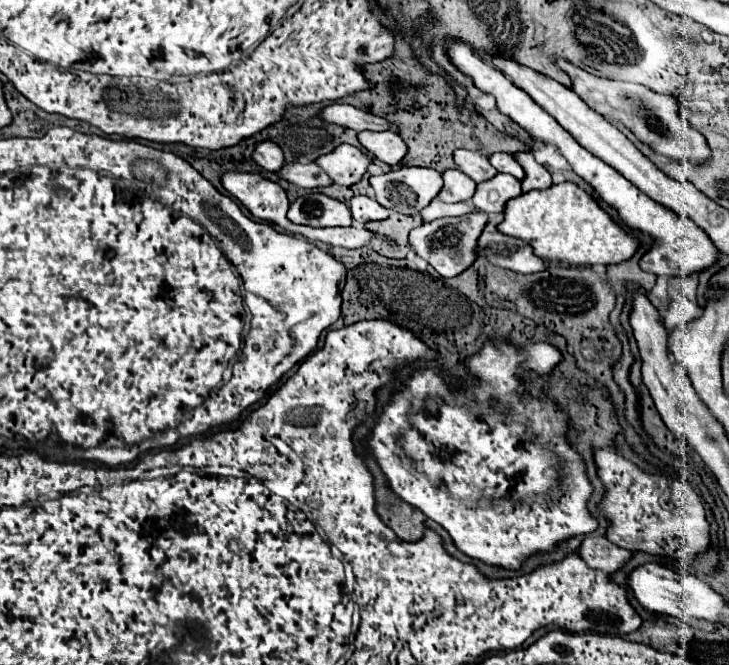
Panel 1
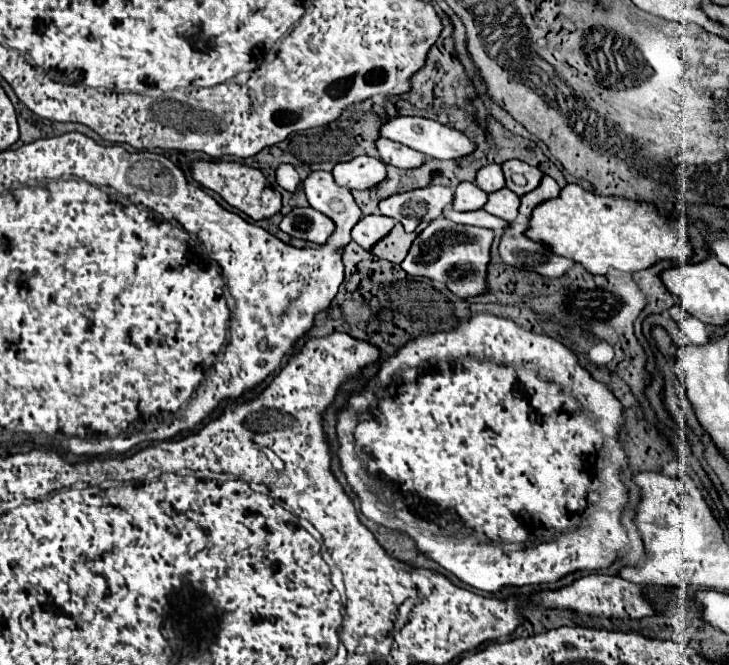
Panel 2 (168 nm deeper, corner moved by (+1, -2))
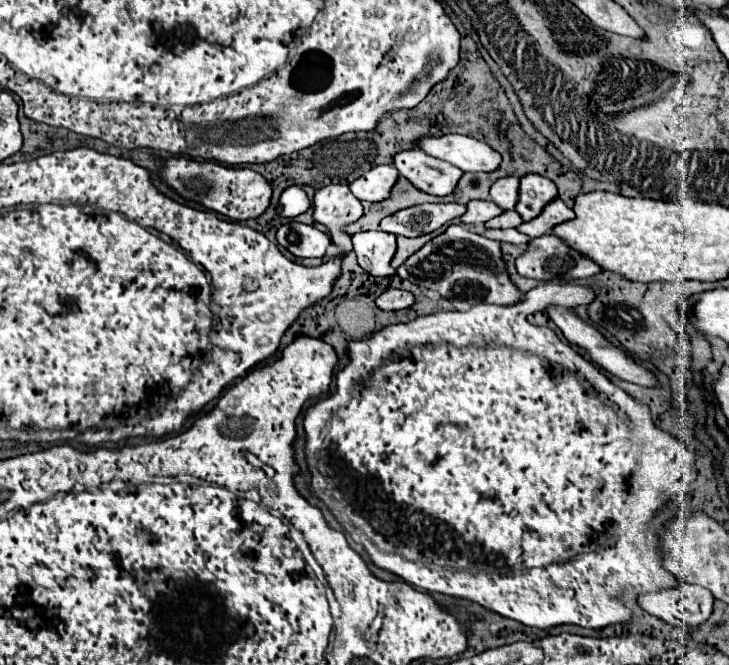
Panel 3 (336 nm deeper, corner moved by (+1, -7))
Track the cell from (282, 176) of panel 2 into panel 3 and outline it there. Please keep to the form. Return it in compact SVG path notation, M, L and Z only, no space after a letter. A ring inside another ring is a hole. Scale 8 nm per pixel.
M289 186L277 204L277 214L283 218L297 218L309 208L309 198L301 186Z

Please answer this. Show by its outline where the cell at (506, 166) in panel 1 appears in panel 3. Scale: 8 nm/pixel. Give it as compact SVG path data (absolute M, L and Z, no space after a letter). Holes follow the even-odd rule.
M527 174L521 178L521 188L519 188L519 202L517 202L517 214L523 218L523 222L529 222L541 214L541 210L557 198L557 186L549 182L543 176L537 174Z

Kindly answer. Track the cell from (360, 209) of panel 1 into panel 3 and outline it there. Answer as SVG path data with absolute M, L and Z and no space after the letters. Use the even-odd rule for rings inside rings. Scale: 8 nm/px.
M369 230L369 232L357 232L353 238L353 252L357 254L359 266L379 278L395 276L397 270L391 266L393 254L397 250L395 236L381 232L381 230Z

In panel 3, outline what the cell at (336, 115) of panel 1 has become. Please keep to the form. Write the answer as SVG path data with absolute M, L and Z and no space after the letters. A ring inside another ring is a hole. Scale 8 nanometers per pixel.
M447 134L441 138L423 138L419 140L423 152L447 160L463 172L493 172L501 166L501 154L495 152L481 140Z

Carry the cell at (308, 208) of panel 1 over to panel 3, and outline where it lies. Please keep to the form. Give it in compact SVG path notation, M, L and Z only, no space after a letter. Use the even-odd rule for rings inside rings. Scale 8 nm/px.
M295 220L277 230L277 242L297 258L323 258L331 244L327 234Z

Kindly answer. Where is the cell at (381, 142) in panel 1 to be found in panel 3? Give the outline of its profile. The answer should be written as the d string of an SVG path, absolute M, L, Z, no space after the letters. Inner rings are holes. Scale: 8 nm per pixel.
M407 150L399 152L393 160L395 168L407 178L417 190L433 196L449 196L453 194L463 170L457 166L433 158L421 150Z

